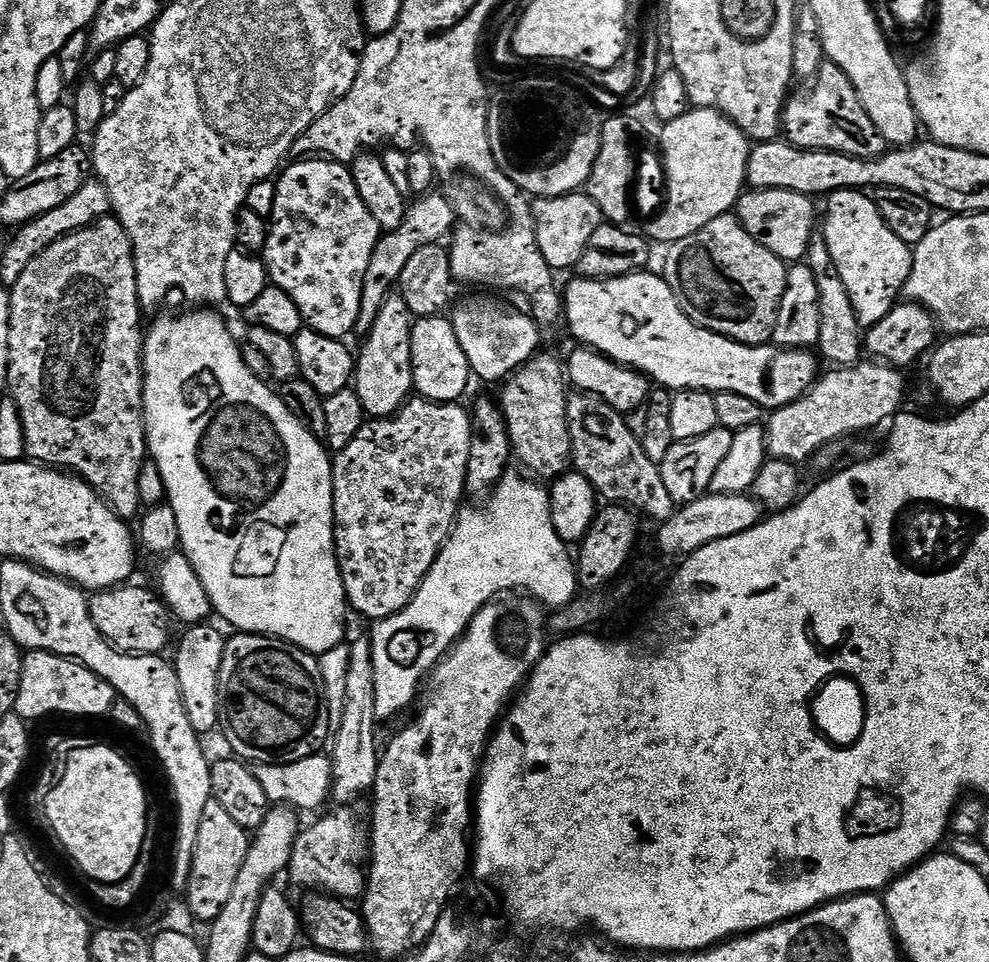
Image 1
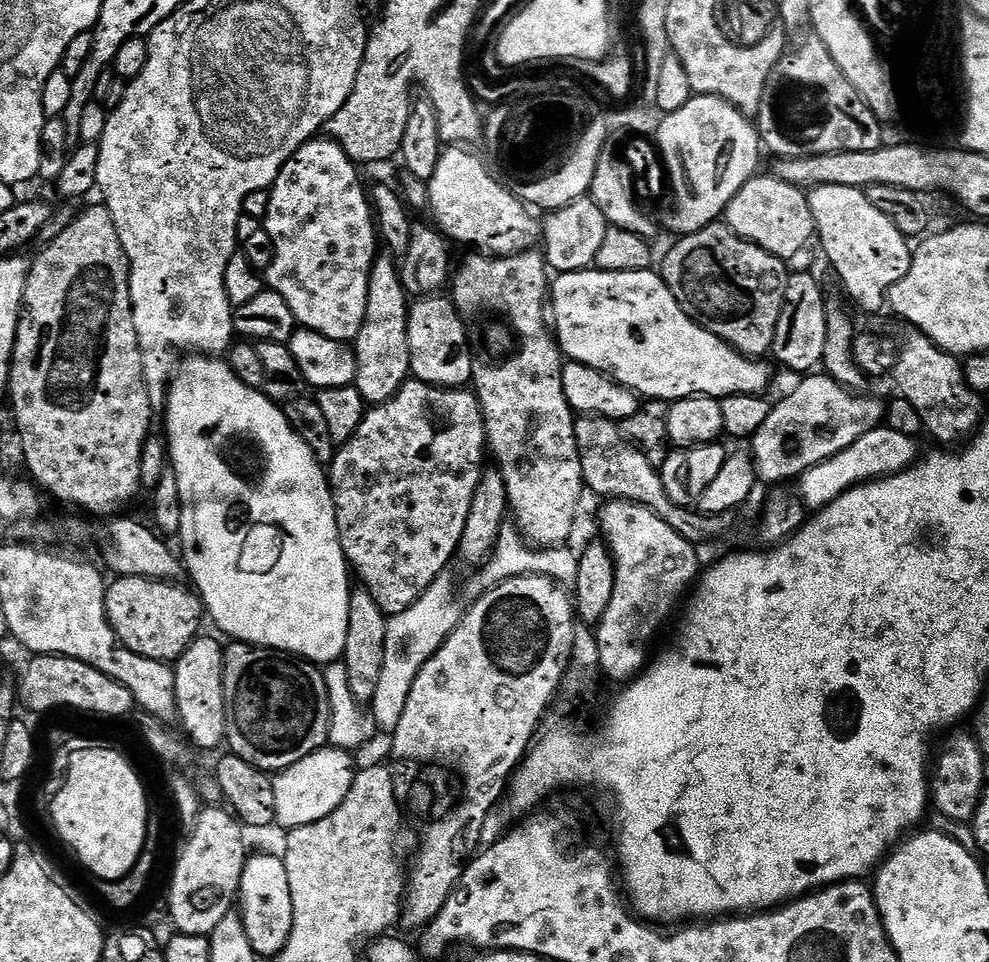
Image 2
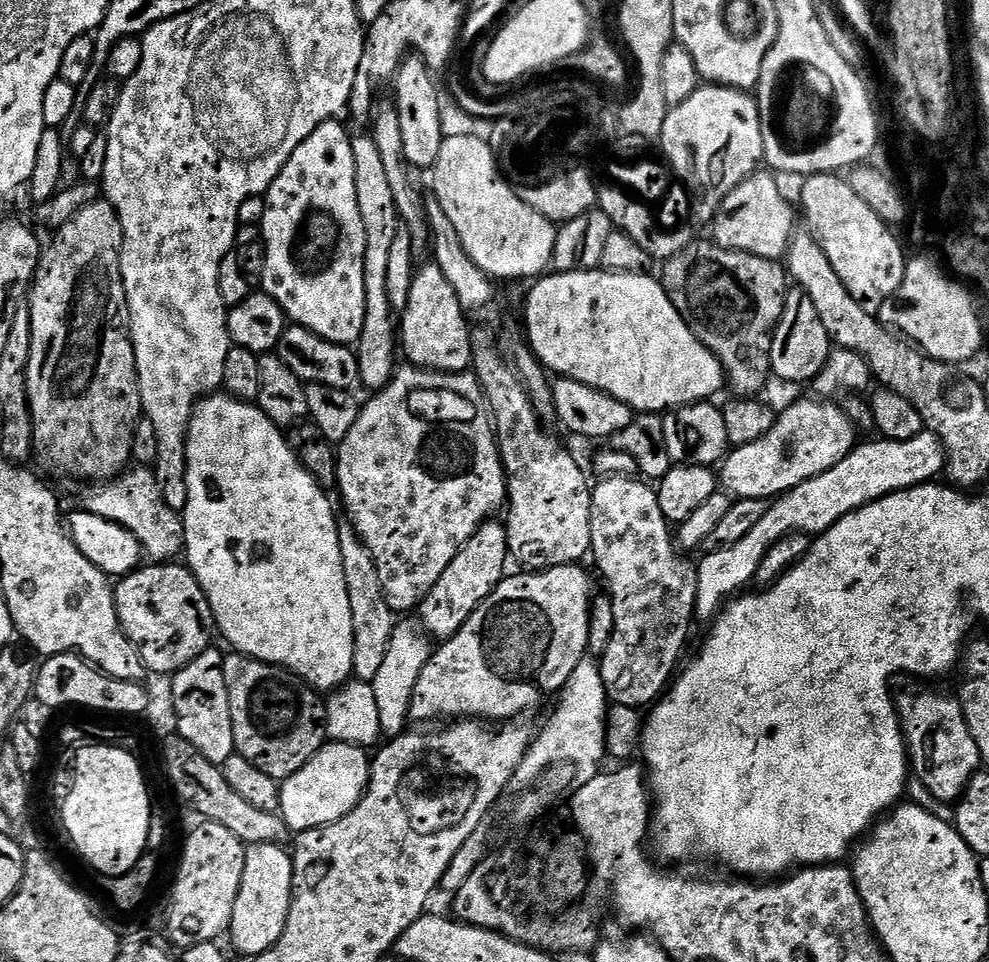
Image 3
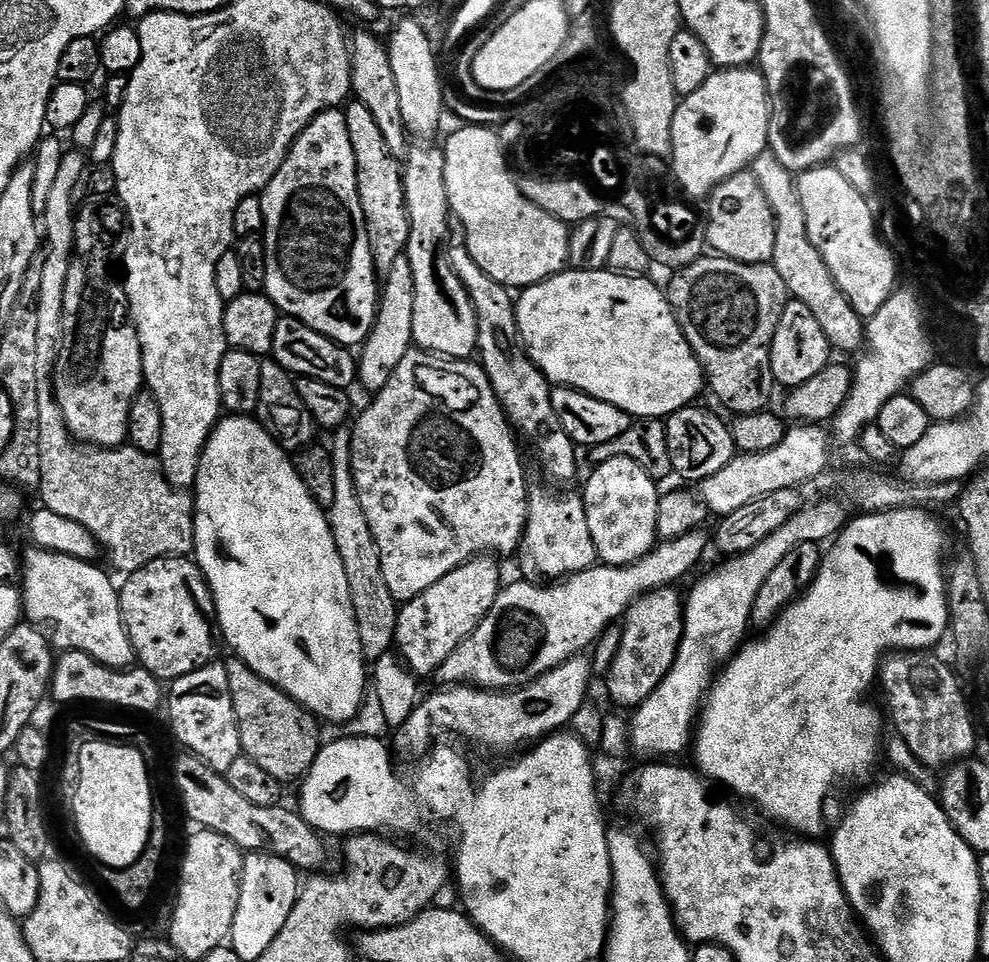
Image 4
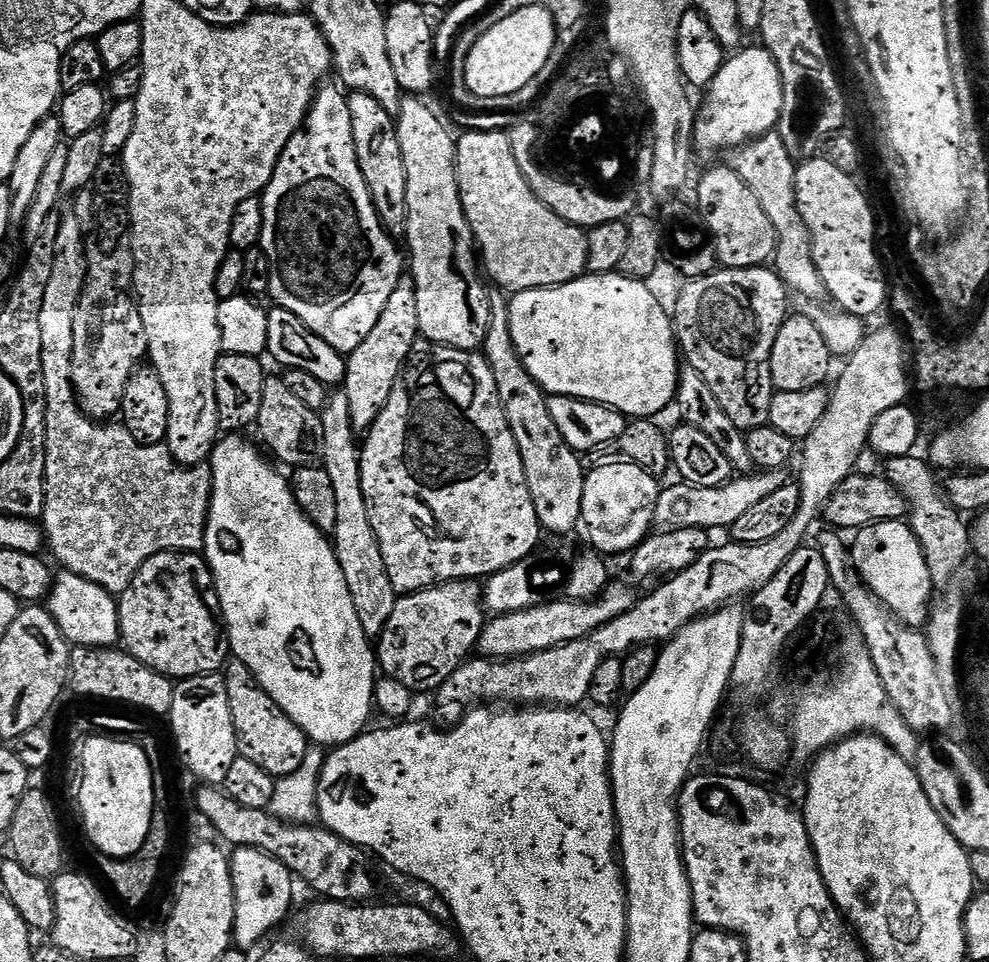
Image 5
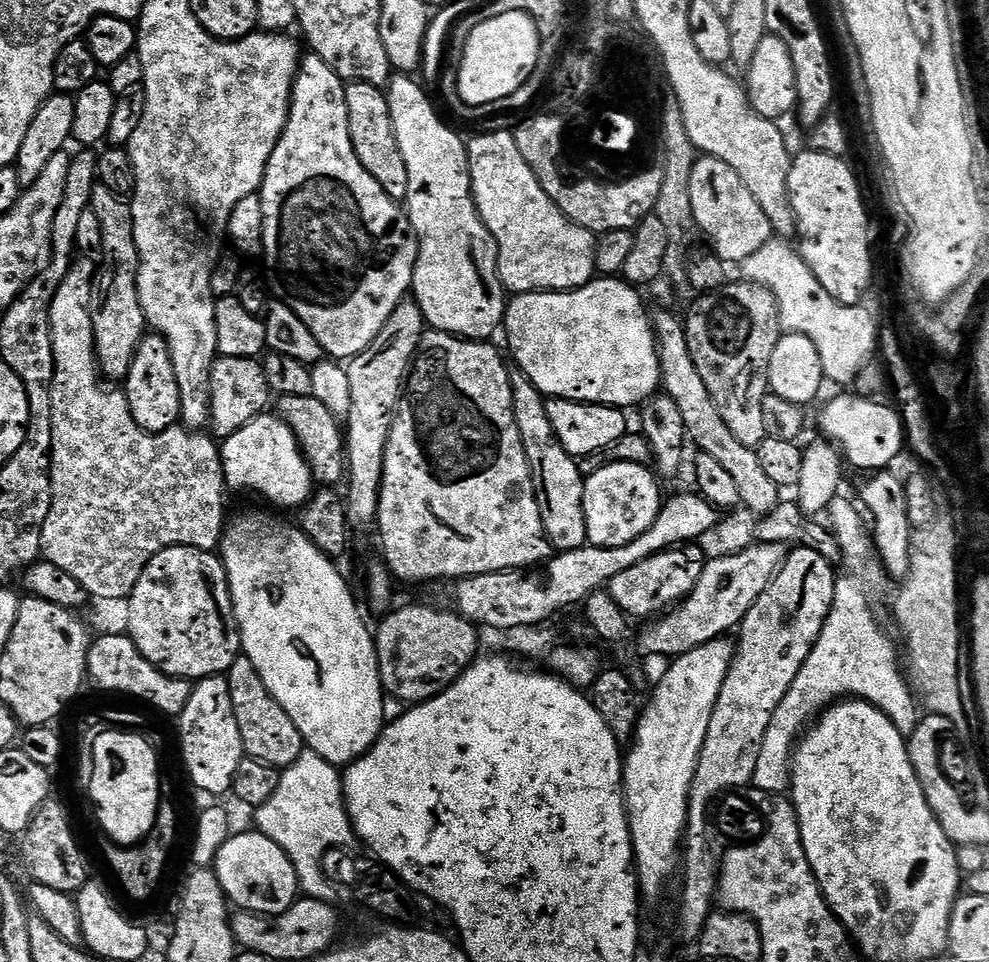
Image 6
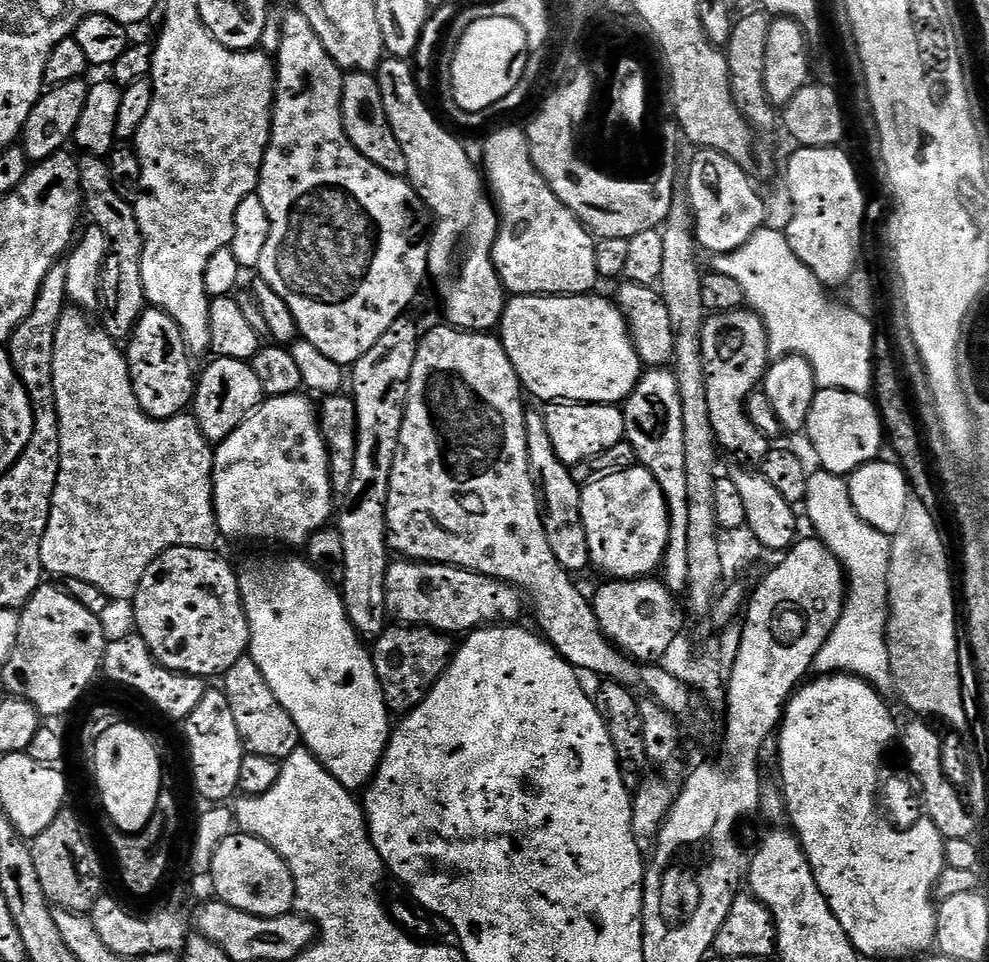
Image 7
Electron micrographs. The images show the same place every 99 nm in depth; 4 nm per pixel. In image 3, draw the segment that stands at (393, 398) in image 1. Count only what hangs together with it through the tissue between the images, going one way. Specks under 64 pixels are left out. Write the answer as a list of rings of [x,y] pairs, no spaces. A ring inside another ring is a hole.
[[[371,134],[352,136],[354,150],[354,184],[358,190],[358,210],[362,214],[362,226],[366,230],[366,318],[360,339],[354,345],[360,371],[359,383],[365,384],[369,393],[381,392],[392,381],[398,361],[398,316],[386,290],[386,274],[390,270],[390,250],[402,223],[396,209],[393,192],[390,191],[386,165],[378,155],[378,146]]]

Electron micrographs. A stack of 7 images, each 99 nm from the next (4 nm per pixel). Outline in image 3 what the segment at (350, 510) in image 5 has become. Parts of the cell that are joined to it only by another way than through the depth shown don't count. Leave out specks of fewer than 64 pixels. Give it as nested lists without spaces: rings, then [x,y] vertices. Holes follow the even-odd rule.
[[[344,522],[338,530],[338,542],[342,550],[342,574],[346,574],[346,594],[350,594],[350,614],[354,618],[354,662],[352,676],[357,681],[370,682],[378,678],[378,670],[386,659],[390,638],[398,623],[397,613],[386,602],[382,590],[382,578],[378,578],[378,566],[370,550],[362,541],[352,525]]]

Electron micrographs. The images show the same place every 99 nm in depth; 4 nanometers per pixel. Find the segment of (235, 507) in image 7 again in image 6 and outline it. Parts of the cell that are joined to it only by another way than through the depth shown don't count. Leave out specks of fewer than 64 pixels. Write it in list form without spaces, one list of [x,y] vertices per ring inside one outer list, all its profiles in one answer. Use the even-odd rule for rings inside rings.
[[[276,414],[255,416],[242,430],[238,430],[220,448],[220,461],[224,467],[224,483],[236,492],[249,492],[261,496],[273,509],[299,510],[312,498],[314,481],[312,471],[298,446],[290,426]]]

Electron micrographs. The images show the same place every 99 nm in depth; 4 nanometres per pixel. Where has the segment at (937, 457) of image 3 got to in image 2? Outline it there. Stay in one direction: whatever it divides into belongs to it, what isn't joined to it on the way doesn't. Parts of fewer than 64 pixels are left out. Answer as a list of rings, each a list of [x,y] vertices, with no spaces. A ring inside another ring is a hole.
[[[887,426],[870,430],[870,434],[862,434],[862,438],[854,442],[854,446],[846,446],[846,450],[834,454],[834,458],[806,470],[804,475],[799,477],[798,495],[805,509],[819,510],[849,492],[851,488],[873,480],[883,480],[885,476],[896,476],[905,468],[912,467],[918,460],[916,442],[913,437]]]

